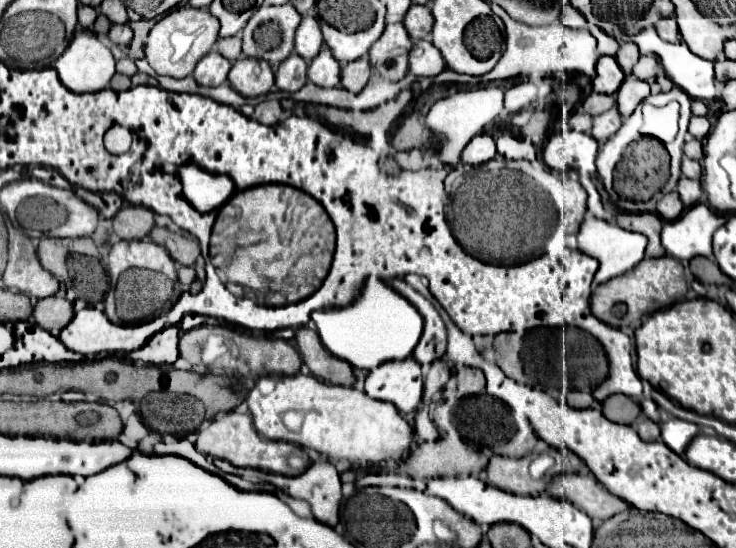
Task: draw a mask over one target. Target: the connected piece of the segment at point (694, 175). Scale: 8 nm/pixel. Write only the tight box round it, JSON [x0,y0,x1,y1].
[681,157,703,179]

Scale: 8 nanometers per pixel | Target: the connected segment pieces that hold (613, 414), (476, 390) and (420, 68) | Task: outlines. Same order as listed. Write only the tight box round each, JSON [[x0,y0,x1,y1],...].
[[603,395,641,425],[455,367,485,395],[409,39,445,77]]

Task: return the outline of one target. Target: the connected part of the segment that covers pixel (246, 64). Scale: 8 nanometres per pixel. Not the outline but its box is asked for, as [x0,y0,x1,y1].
[227,57,273,97]

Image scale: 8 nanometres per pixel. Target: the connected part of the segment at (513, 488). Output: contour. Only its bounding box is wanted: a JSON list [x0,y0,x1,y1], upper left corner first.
[485,455,547,495]

